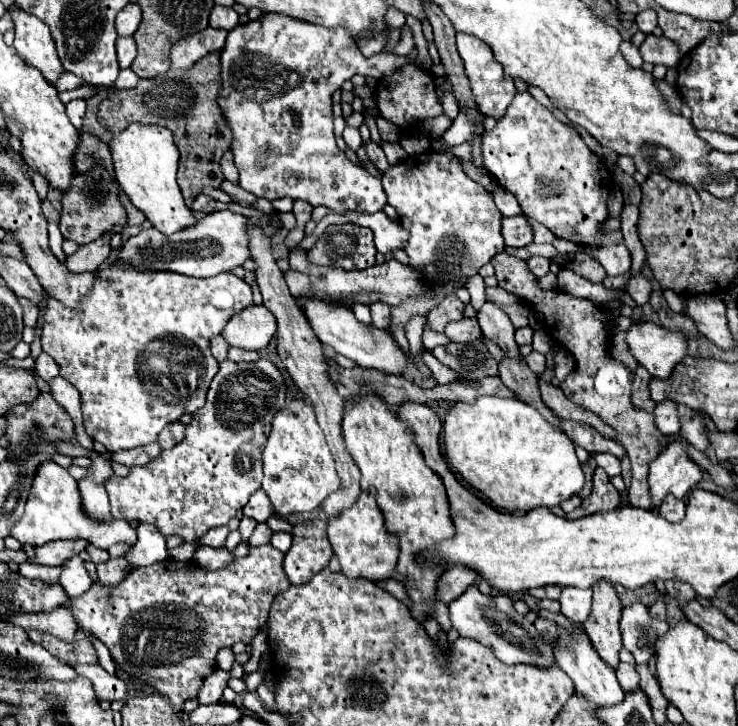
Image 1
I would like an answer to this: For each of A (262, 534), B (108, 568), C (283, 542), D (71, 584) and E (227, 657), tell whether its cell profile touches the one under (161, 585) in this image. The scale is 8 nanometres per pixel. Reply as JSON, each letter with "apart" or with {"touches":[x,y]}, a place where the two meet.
{"A":{"touches":[260,545]},"B":{"touches":[117,584]},"C":{"touches":[276,548]},"D":{"touches":[82,593]},"E":{"touches":[217,652]}}

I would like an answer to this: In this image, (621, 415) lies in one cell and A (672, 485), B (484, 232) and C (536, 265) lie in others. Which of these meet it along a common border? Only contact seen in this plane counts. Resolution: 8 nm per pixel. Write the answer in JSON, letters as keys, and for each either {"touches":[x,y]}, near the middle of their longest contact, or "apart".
{"A":{"touches":[647,474]},"B":{"touches":[496,254]},"C":{"touches":[530,270]}}

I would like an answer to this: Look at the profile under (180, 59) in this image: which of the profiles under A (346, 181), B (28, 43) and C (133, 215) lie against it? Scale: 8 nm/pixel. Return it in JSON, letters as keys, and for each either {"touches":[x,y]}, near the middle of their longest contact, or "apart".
{"A":{"touches":[225,42]},"B":"apart","C":"apart"}

